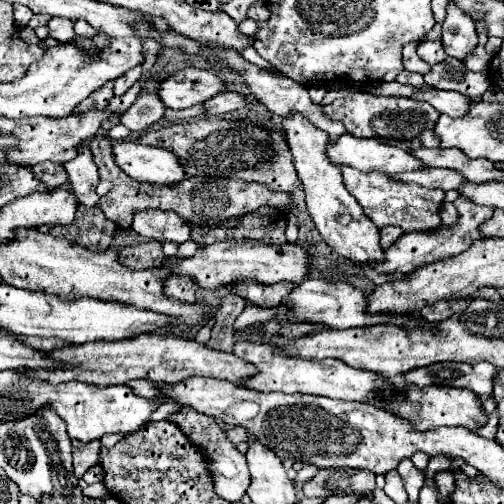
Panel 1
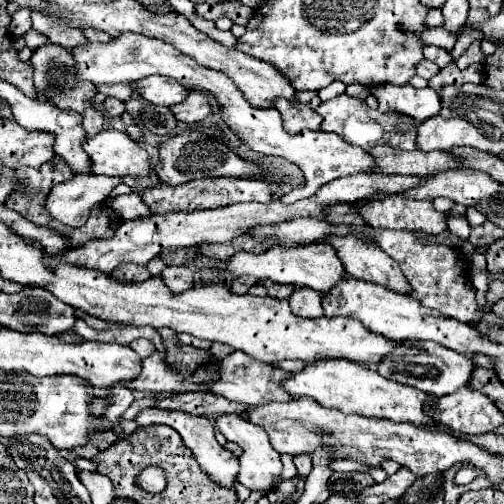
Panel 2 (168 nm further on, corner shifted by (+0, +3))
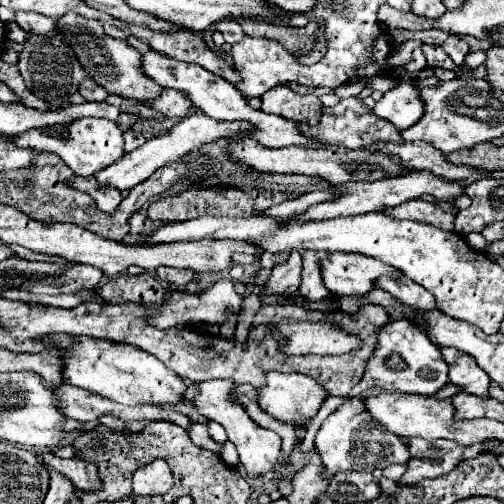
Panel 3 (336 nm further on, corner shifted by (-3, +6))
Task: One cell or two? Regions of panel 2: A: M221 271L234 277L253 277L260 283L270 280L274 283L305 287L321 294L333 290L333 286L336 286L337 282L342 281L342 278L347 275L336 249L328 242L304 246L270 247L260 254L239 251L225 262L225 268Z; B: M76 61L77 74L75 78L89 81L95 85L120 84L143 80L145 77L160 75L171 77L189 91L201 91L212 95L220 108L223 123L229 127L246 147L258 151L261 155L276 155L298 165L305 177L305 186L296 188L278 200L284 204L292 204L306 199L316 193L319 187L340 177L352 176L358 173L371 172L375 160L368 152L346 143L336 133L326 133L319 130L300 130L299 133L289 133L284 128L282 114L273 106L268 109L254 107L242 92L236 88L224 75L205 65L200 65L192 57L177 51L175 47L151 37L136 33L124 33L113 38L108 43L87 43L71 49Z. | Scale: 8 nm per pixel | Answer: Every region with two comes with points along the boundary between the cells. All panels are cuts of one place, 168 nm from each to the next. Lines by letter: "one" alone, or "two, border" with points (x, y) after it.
A: one
B: one

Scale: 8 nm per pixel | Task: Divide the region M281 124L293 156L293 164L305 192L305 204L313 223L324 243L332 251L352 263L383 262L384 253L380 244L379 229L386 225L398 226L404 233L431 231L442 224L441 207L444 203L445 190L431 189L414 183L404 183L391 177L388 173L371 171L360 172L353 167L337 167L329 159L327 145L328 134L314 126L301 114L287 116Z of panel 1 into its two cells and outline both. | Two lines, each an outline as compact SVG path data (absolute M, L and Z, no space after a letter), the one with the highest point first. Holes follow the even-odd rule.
M301 114L287 116L287 118L281 120L281 124L292 152L293 164L305 192L307 210L313 223L316 225L318 233L324 238L324 243L328 244L328 247L332 248L332 251L337 256L341 256L345 260L352 260L352 263L383 262L384 253L380 244L379 229L368 218L368 215L364 213L364 209L360 207L358 200L348 192L346 184L344 184L341 167L337 167L329 159L326 151L329 141L328 134L321 128L314 126L312 122L308 121L306 117L301 116Z
M341 167L348 192L358 200L360 207L378 229L386 225L398 226L404 233L431 231L442 224L441 207L445 190L431 189L414 183L404 183L388 173L360 172L353 167Z

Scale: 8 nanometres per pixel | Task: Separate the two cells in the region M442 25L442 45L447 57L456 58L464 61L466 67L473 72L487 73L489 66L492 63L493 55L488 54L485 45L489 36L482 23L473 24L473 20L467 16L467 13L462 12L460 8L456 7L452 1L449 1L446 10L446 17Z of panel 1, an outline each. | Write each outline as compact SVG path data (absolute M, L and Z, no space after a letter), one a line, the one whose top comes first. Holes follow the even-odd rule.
M449 1L442 25L442 45L447 57L464 61L477 48L479 39L473 20Z
M482 23L476 25L476 30L479 39L477 48L464 58L464 64L473 72L487 73L494 57L493 55L488 54L485 48L489 36L487 36L487 31Z

